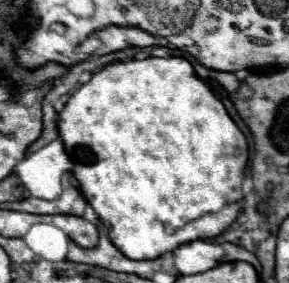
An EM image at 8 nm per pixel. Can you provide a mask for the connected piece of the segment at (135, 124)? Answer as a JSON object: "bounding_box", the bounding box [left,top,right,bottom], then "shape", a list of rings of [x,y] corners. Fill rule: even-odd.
{"bounding_box":[59,57,249,259],"shape":[[[169,57],[169,59],[145,59],[145,61],[127,61],[127,63],[111,63],[103,67],[101,71],[93,73],[91,81],[81,85],[67,101],[65,109],[59,113],[59,135],[65,143],[65,149],[69,153],[69,159],[73,161],[73,175],[79,181],[79,189],[85,195],[87,203],[95,209],[99,219],[109,229],[109,237],[125,257],[133,259],[149,259],[159,257],[163,253],[169,253],[177,249],[183,243],[195,241],[195,239],[211,239],[221,235],[227,227],[231,227],[241,211],[243,205],[243,191],[241,181],[245,173],[245,165],[249,159],[247,141],[241,129],[235,125],[235,121],[229,117],[225,105],[211,93],[211,89],[197,77],[191,63],[183,57]]]}

